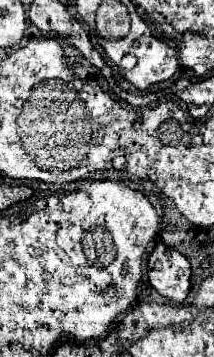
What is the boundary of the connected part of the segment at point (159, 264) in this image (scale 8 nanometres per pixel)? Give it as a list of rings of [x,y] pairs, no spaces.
[[[158,244],[150,254],[148,276],[150,284],[162,296],[174,302],[182,302],[190,292],[190,262],[186,256],[166,244]]]

